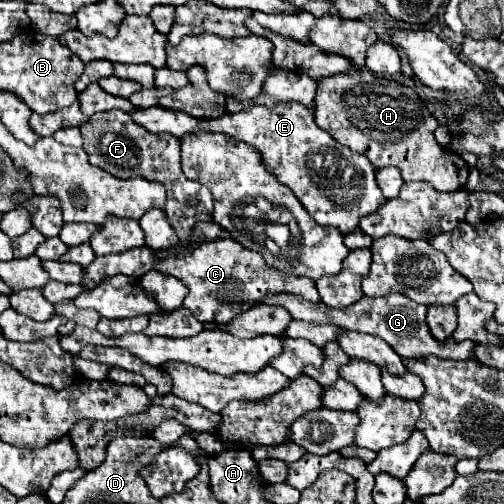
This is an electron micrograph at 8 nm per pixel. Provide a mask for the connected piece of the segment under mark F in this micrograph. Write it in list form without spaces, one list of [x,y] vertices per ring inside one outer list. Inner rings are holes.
[[[112,109],[104,113],[92,115],[84,125],[80,125],[84,137],[84,151],[88,161],[94,167],[108,171],[114,177],[138,177],[138,175],[116,175],[116,173],[140,173],[140,177],[148,181],[158,181],[166,185],[168,201],[166,201],[166,217],[180,241],[190,241],[196,223],[212,221],[212,193],[204,189],[198,181],[184,177],[180,169],[180,139],[168,133],[152,135],[144,127],[136,125],[128,113]],[[196,197],[200,203],[196,207],[186,207],[186,201]]]

